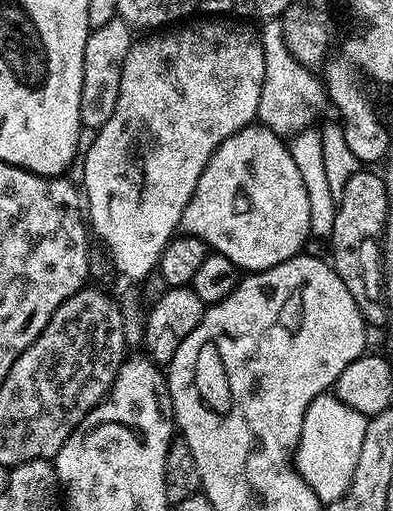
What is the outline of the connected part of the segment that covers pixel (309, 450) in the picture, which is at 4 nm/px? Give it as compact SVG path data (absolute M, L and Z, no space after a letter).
M334 394L318 395L303 418L299 445L295 448L295 466L307 463L307 459L319 459L323 471L353 471L357 457L361 457L367 420L368 416L357 413L357 409L349 409L349 405L335 398Z

